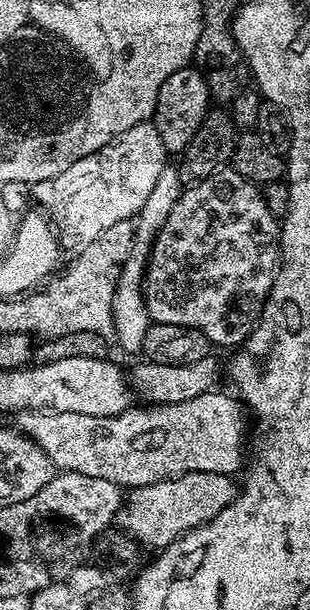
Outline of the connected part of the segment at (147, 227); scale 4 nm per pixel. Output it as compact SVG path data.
M168 163L157 178L157 187L145 199L145 207L134 218L133 236L131 239L131 250L123 264L118 266L115 278L115 290L113 291L113 303L111 304L111 324L113 326L113 337L119 340L119 345L127 353L138 354L143 347L145 331L149 324L147 316L147 304L143 298L143 279L147 275L147 259L151 255L151 244L161 231L165 219L169 219L169 211L177 203L183 189L183 182L179 178L178 164Z

